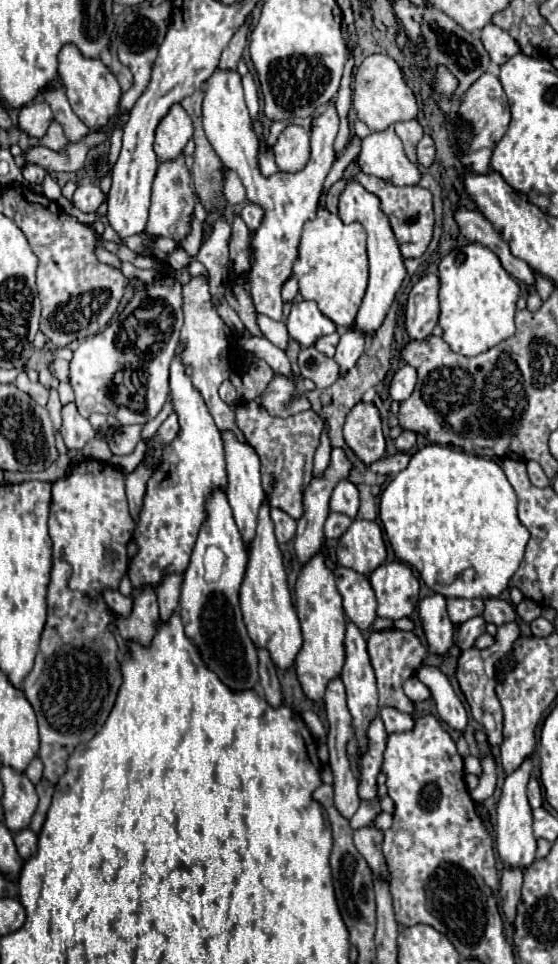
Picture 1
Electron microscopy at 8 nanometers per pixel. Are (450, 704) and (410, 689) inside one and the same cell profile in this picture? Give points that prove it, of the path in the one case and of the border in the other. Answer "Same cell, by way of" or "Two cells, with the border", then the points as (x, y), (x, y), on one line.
Two cells, with the border (416, 675), (429, 688), (431, 697)

